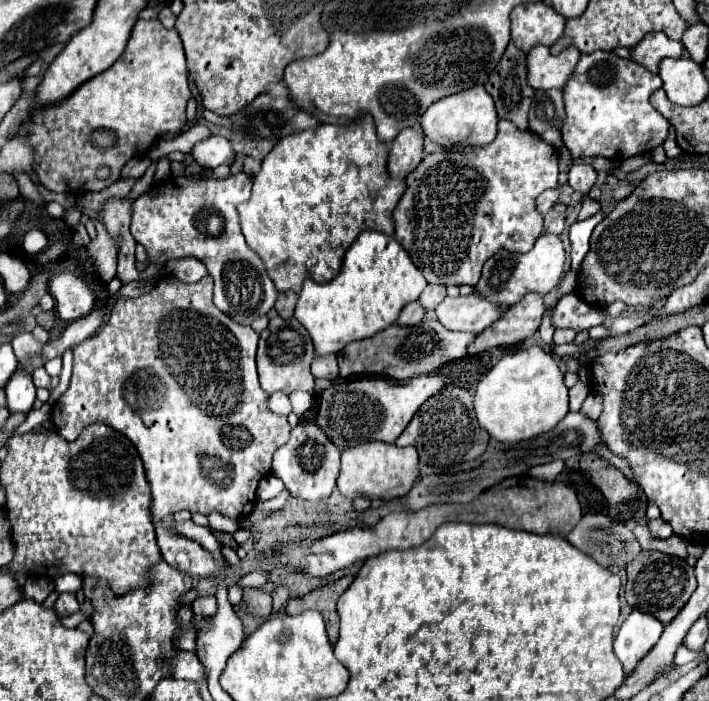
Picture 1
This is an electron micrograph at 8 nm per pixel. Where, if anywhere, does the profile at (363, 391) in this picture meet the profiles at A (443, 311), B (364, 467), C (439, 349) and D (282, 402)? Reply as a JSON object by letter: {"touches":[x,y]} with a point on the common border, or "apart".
{"A":"apart","B":{"touches":[369,441]},"C":{"touches":[415,376]},"D":"apart"}

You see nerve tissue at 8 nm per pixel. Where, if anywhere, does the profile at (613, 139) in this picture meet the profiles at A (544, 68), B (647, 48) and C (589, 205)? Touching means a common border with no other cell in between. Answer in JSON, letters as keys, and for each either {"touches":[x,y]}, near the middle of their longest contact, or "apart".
{"A":{"touches":[571,72]},"B":{"touches":[643,66]},"C":"apart"}

